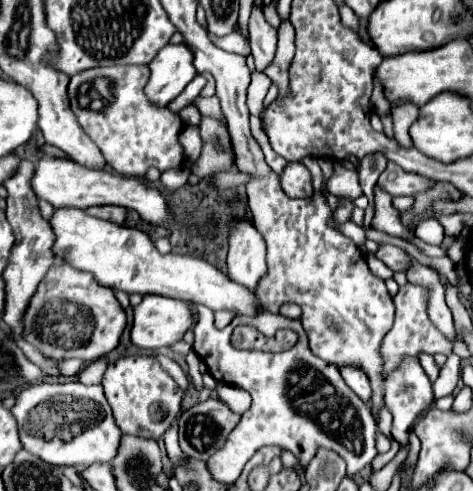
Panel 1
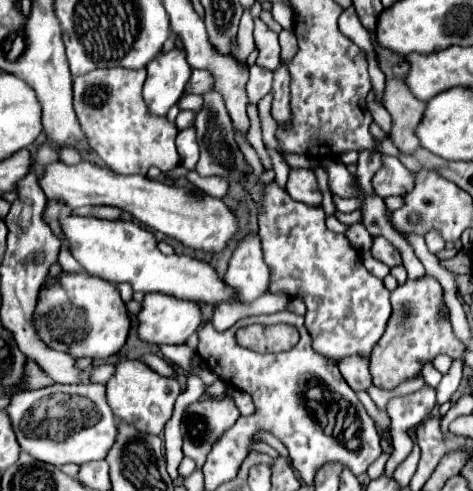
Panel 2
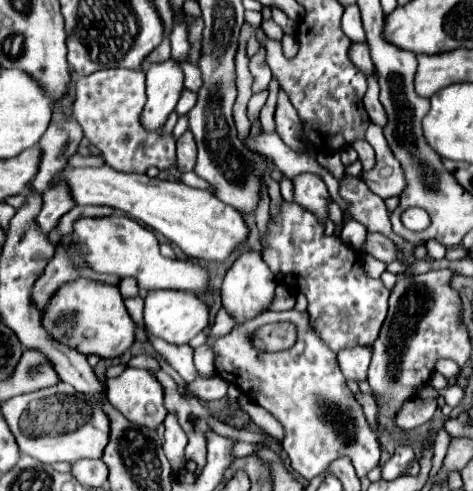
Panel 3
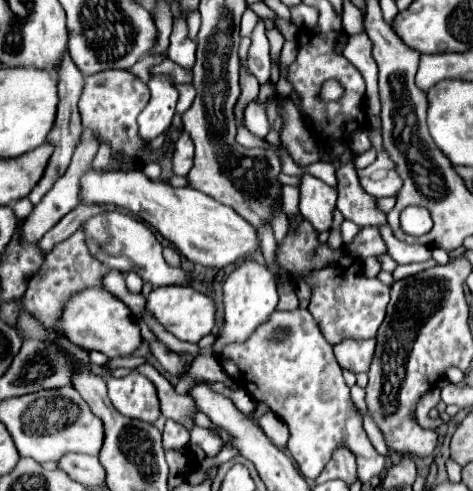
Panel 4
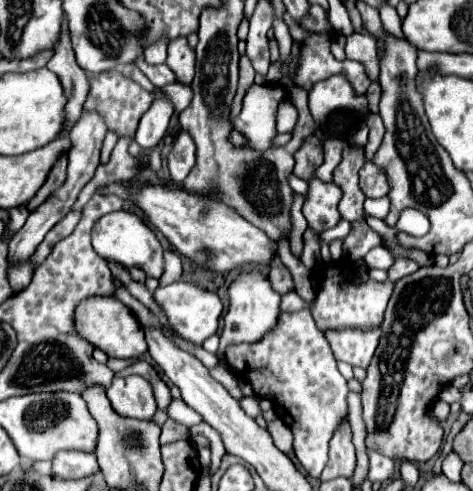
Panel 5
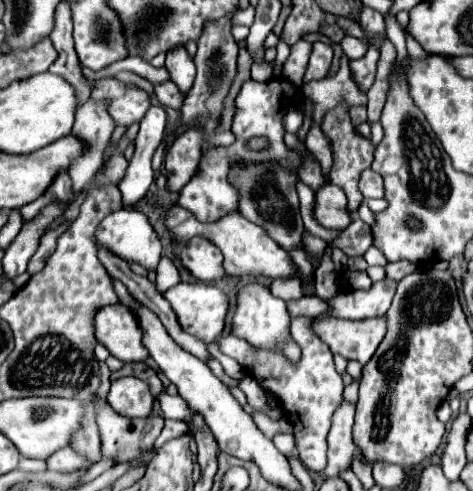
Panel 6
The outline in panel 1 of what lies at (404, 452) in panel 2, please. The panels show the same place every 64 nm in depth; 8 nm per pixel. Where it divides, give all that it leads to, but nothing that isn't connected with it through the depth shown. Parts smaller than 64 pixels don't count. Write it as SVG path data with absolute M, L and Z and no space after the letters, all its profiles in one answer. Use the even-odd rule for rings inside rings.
M408 360L406 366L400 366L388 380L388 384L384 386L384 406L392 412L394 416L394 424L392 424L392 436L394 440L402 446L408 446L408 432L414 426L414 422L430 410L434 402L434 392L432 392L432 384L428 380L428 376L424 374L422 366L416 360Z

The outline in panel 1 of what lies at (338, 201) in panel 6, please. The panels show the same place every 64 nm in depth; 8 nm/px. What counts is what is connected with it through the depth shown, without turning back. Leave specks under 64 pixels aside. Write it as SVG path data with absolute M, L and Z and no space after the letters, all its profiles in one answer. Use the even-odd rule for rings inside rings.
M290 162L286 166L284 174L280 176L280 184L290 198L308 198L314 192L310 170L300 162Z

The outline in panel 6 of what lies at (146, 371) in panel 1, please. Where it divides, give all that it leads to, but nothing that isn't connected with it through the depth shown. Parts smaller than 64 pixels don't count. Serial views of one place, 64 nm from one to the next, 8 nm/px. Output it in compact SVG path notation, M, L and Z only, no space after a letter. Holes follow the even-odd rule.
M128 376L112 382L108 392L108 404L122 416L144 418L144 416L150 416L154 398L144 380Z

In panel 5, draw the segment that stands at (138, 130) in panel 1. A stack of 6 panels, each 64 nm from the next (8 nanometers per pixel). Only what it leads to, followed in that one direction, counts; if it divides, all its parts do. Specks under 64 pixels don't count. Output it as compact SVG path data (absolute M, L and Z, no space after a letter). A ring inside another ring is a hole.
M102 72L90 78L90 94L84 104L86 110L96 110L104 116L106 124L110 130L118 132L118 136L134 136L140 116L150 108L152 104L152 94L140 88L136 82L124 78L120 72Z

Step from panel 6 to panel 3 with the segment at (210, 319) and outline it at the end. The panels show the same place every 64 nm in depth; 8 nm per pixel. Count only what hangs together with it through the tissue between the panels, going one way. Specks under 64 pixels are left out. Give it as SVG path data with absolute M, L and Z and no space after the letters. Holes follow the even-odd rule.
M148 292L144 306L146 330L154 336L164 338L170 344L188 344L196 334L210 326L210 306L194 292Z

